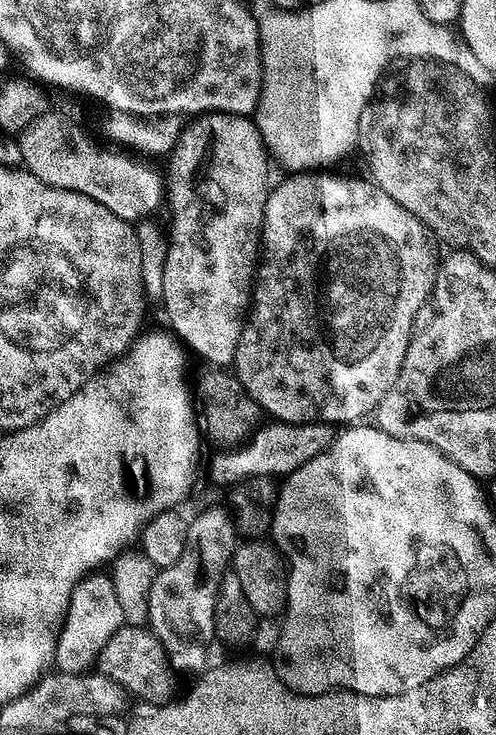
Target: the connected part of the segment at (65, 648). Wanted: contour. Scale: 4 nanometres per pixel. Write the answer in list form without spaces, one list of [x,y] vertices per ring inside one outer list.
[[[93,571],[74,586],[64,624],[56,638],[55,667],[61,672],[86,672],[99,661],[102,646],[114,638],[118,629],[125,627],[124,607],[118,602],[111,575]]]

